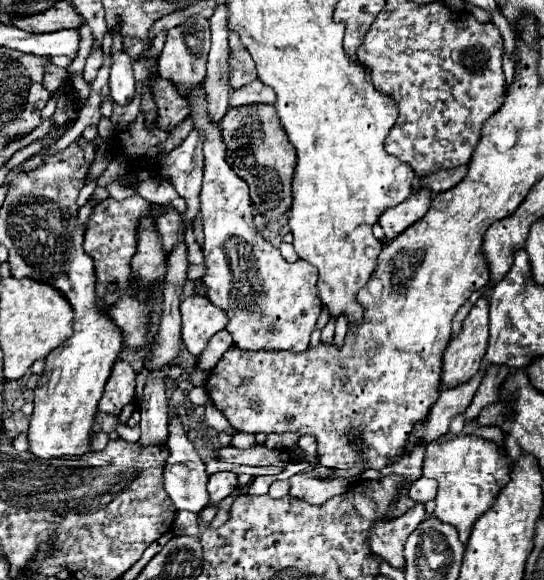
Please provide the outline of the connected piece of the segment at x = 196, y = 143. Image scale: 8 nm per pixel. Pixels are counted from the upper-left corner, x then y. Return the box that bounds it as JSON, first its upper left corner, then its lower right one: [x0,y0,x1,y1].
[161,130,203,220]

